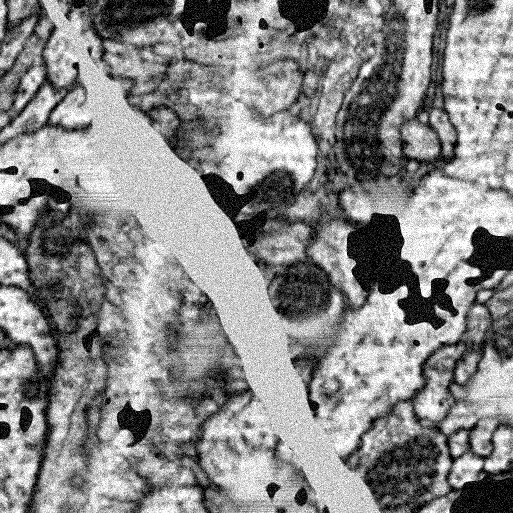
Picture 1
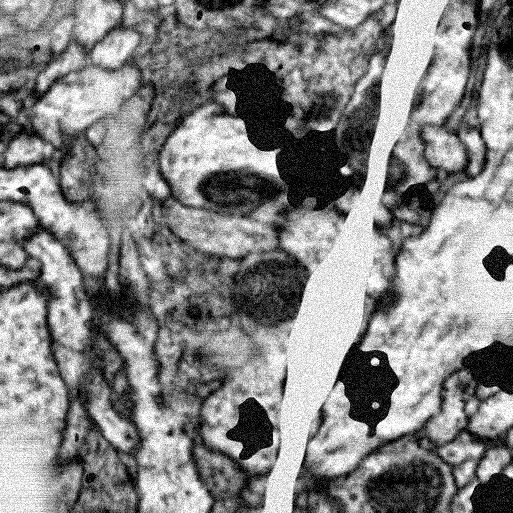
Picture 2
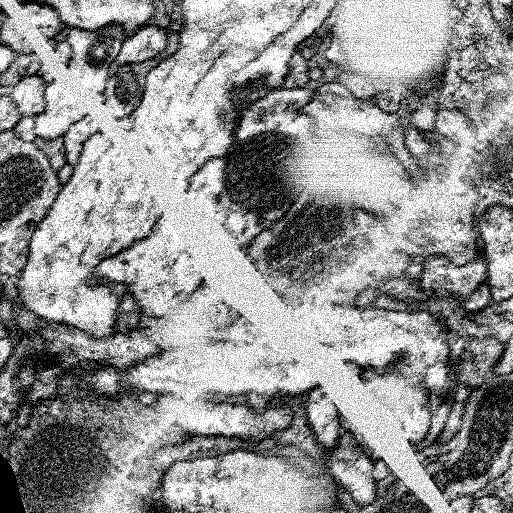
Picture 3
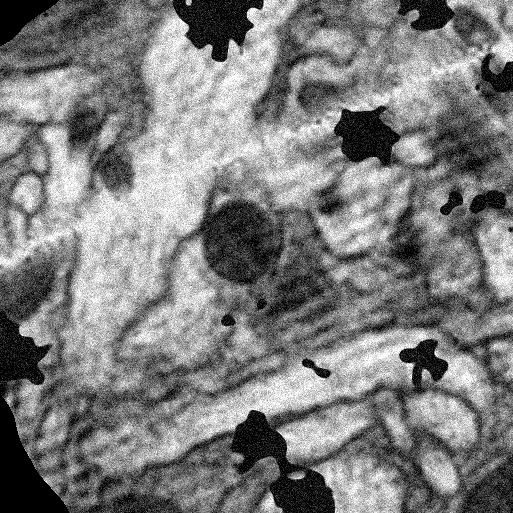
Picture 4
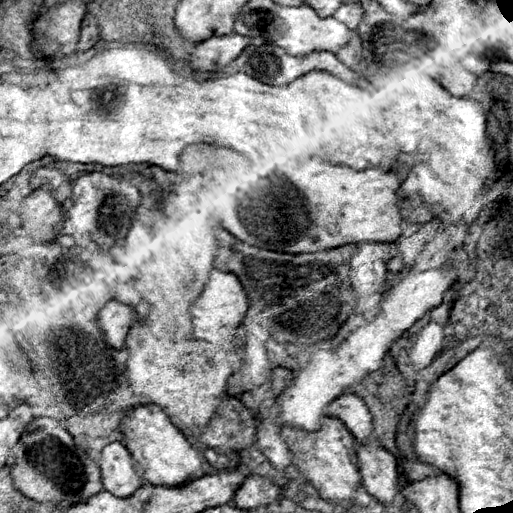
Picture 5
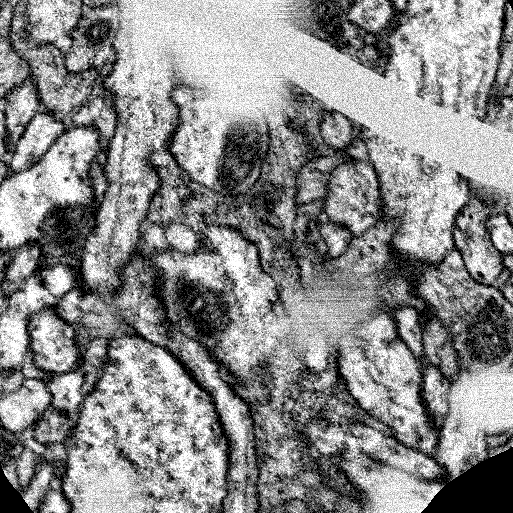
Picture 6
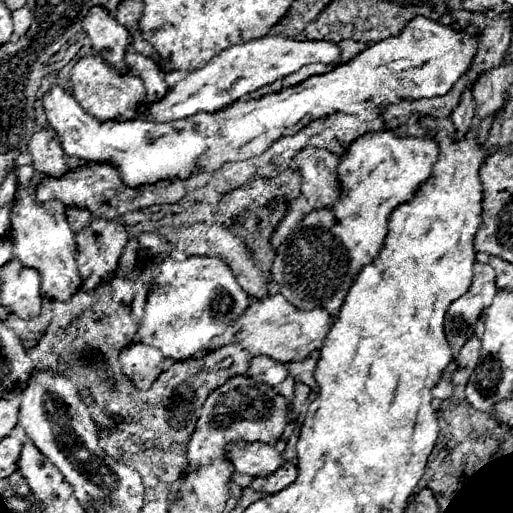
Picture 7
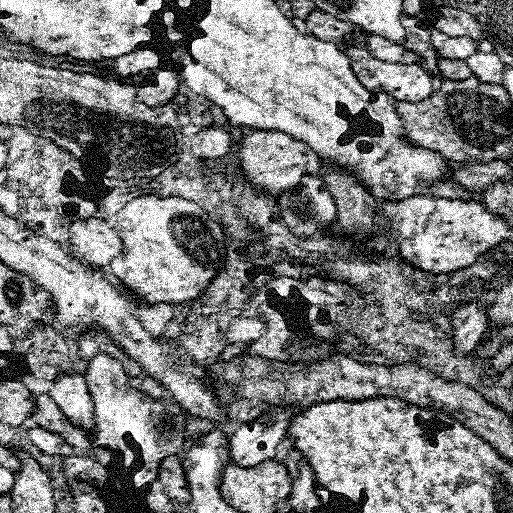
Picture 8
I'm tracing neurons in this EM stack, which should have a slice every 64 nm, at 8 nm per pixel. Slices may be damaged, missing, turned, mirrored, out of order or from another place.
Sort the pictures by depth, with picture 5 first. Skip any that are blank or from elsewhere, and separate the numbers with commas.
5, 3, 4, 7, 2, 1, 8, 6

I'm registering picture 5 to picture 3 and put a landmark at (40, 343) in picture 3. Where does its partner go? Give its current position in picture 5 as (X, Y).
(500, 160)

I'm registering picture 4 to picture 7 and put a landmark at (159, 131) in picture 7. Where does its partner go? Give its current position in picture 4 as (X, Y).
(391, 379)

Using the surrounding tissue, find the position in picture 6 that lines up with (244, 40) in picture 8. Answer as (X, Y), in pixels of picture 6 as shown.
(449, 61)

